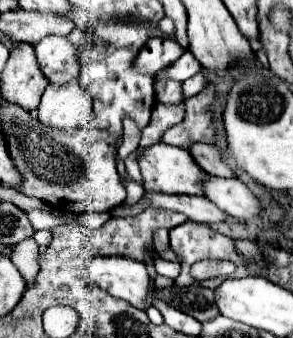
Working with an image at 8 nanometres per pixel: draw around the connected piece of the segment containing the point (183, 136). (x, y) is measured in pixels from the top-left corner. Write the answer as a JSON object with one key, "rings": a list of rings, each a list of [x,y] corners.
{"rings":[[[208,85],[204,91],[190,97],[186,101],[184,119],[166,131],[162,141],[182,149],[190,147],[190,143],[196,143],[196,141],[214,143],[214,131],[212,131],[212,119],[210,119],[212,101],[214,101],[214,85]]]}

